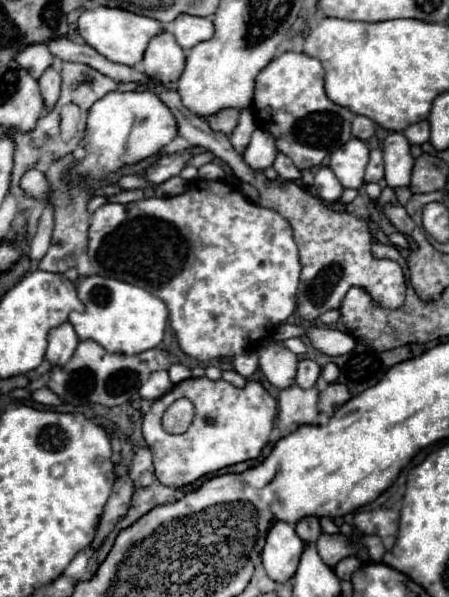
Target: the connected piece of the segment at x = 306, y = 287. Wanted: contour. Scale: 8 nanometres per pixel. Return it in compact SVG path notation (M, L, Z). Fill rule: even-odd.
M154 88L154 92L162 98L162 102L178 118L178 134L182 138L186 138L192 146L200 146L200 148L214 152L214 156L218 156L232 168L232 172L238 180L248 182L258 188L260 204L264 208L276 210L290 222L290 226L294 230L294 240L300 250L300 262L302 262L302 276L300 276L300 286L298 286L298 314L304 320L312 322L320 314L340 308L346 292L352 286L366 290L380 308L394 310L404 304L406 278L404 278L402 266L394 260L386 260L386 258L380 260L380 258L372 256L372 252L370 252L372 234L370 234L370 226L366 220L362 220L350 212L334 212L334 210L326 208L326 204L320 198L312 196L296 182L268 180L264 176L264 172L250 170L250 166L246 166L244 158L230 144L230 138L222 132L210 130L208 122L202 116L186 110L186 106L182 104L176 90Z

